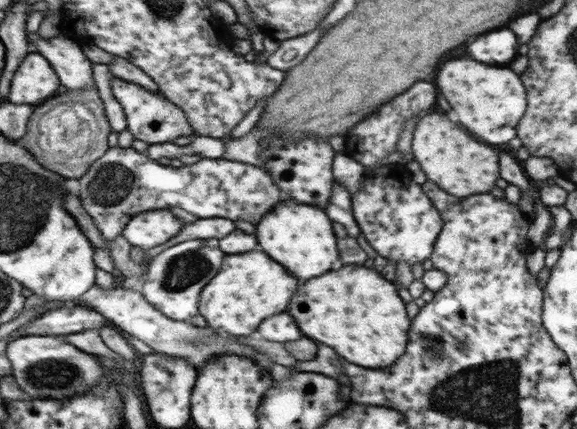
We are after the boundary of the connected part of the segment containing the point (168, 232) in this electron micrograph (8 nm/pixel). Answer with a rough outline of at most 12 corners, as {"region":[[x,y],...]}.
{"region":[[168,209],[137,214],[122,237],[139,249],[173,240],[185,223]]}

